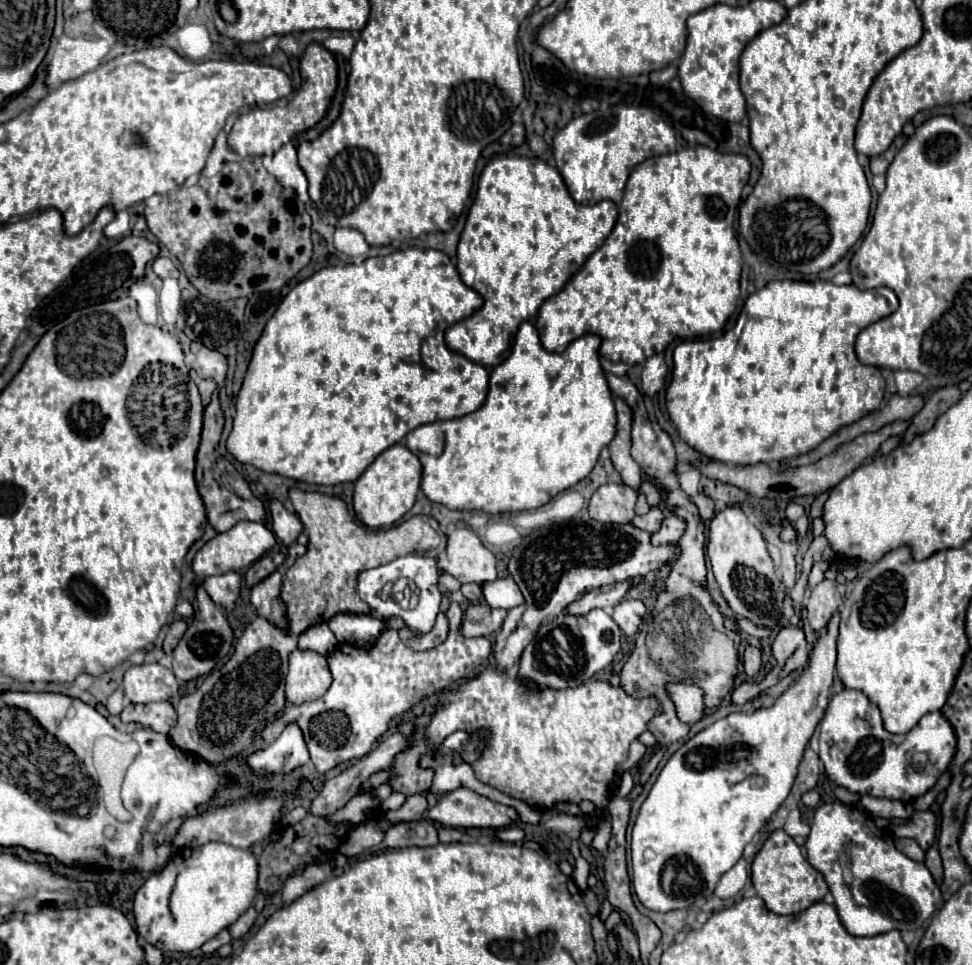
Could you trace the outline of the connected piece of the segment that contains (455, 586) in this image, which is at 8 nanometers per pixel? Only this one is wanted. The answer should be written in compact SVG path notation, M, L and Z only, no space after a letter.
M442 573L442 575L440 575L440 581L438 581L438 589L440 589L440 591L450 591L450 593L454 593L454 591L460 589L460 583L458 583L452 575Z

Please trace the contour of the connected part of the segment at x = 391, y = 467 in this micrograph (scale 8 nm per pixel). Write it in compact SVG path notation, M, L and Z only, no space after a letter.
M392 445L382 451L376 461L358 477L354 485L354 513L356 519L372 529L392 527L400 521L414 505L416 493L420 489L422 465L418 457L408 451L404 445Z

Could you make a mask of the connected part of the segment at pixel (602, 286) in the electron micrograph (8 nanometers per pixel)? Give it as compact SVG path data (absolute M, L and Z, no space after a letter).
M702 145L696 147L696 149L682 149L680 153L650 157L644 163L640 163L630 173L630 179L628 179L626 189L624 189L624 199L618 207L618 221L616 221L612 233L608 235L608 239L602 243L602 247L598 247L586 259L582 269L578 269L578 273L574 273L574 277L564 285L562 291L556 293L554 297L548 297L542 303L542 307L538 309L536 329L538 329L538 335L540 335L540 341L542 341L544 349L554 351L554 353L562 353L568 347L568 343L572 343L576 337L592 333L592 335L598 335L602 339L600 355L604 359L608 359L612 363L636 365L636 363L642 363L648 357L652 357L652 351L662 353L668 347L668 343L672 343L676 339L696 339L696 337L706 337L710 333L720 331L724 327L724 323L728 321L728 317L734 313L740 295L742 253L740 253L738 239L734 235L734 215L738 211L742 189L748 183L748 175L750 175L750 161L744 155L718 153L718 151L712 151L712 149L702 147Z

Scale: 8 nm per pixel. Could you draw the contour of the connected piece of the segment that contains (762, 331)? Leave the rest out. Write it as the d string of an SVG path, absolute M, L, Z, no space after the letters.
M848 271L834 275L832 283L770 281L746 299L736 324L724 335L676 345L672 381L666 389L666 409L680 439L704 457L722 463L780 463L808 453L840 427L876 411L884 397L884 379L878 367L858 361L854 341L866 325L896 311L898 299L888 287L862 291L848 285L850 281Z

